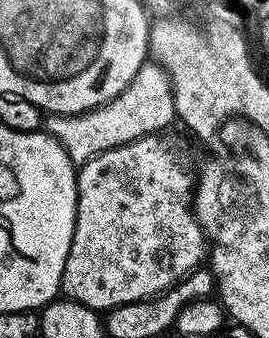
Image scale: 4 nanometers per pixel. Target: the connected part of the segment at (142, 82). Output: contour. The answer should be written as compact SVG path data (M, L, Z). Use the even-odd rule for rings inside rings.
M144 63L133 83L129 83L129 87L125 87L125 91L109 103L73 116L46 114L43 127L62 143L72 162L82 165L115 146L123 146L139 137L146 137L148 133L164 130L162 128L174 122L175 118L171 83L166 73L154 63Z

